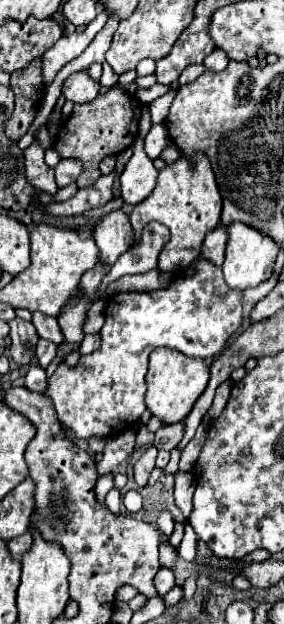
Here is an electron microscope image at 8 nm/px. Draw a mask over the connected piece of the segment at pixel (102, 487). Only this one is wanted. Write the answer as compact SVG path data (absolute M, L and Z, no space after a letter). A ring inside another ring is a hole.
M106 474L106 476L102 476L102 478L96 482L96 498L98 498L98 502L100 502L102 506L104 506L104 498L106 498L106 494L108 494L110 488L114 488L112 474Z

